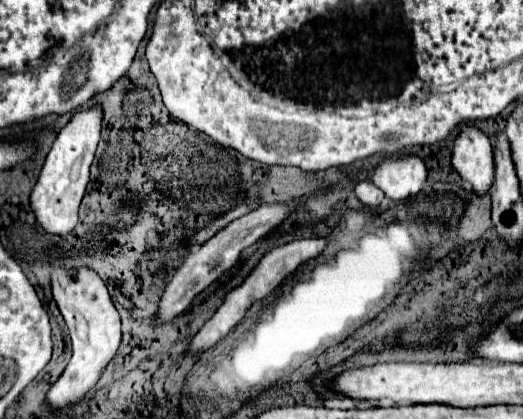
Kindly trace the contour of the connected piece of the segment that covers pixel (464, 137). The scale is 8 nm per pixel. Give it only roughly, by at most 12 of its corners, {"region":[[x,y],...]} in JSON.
{"region":[[469,126],[453,146],[453,168],[477,196],[495,182],[489,138]]}

